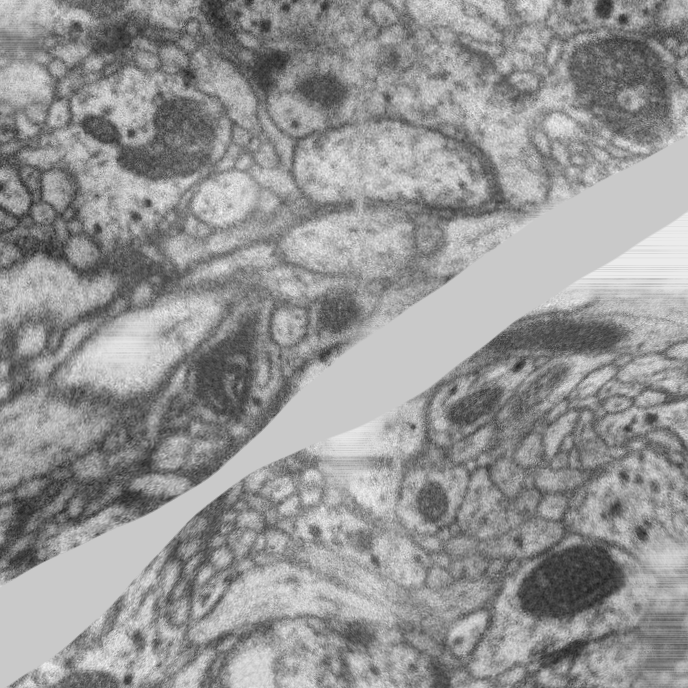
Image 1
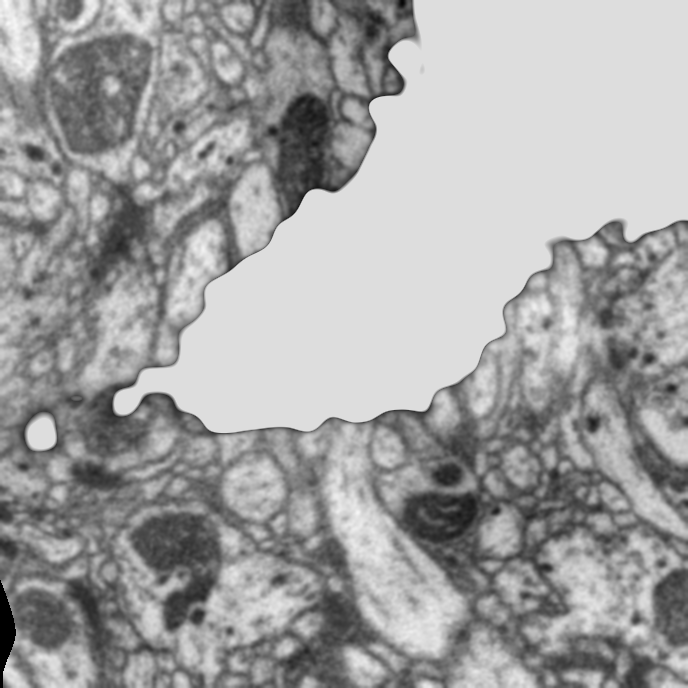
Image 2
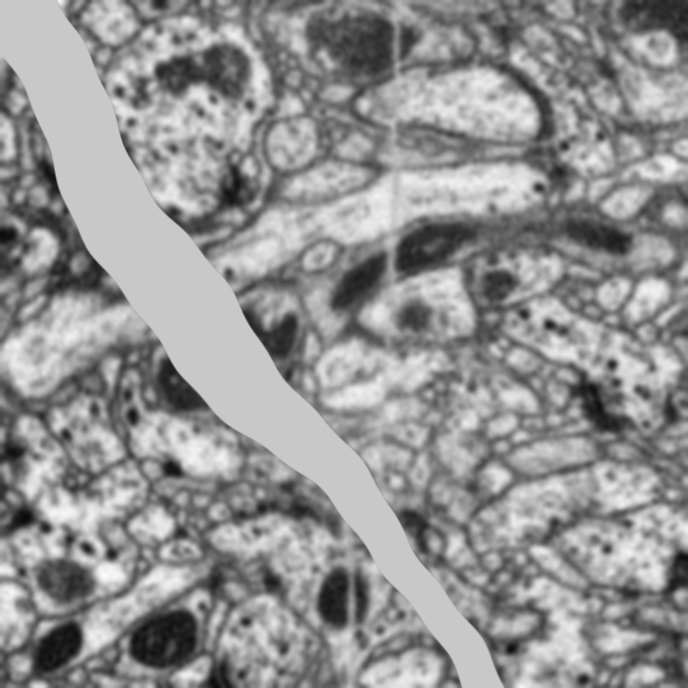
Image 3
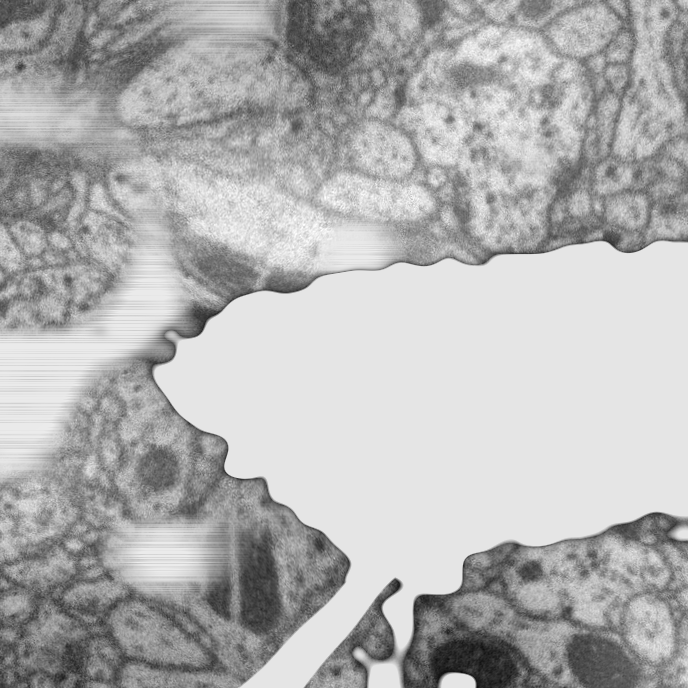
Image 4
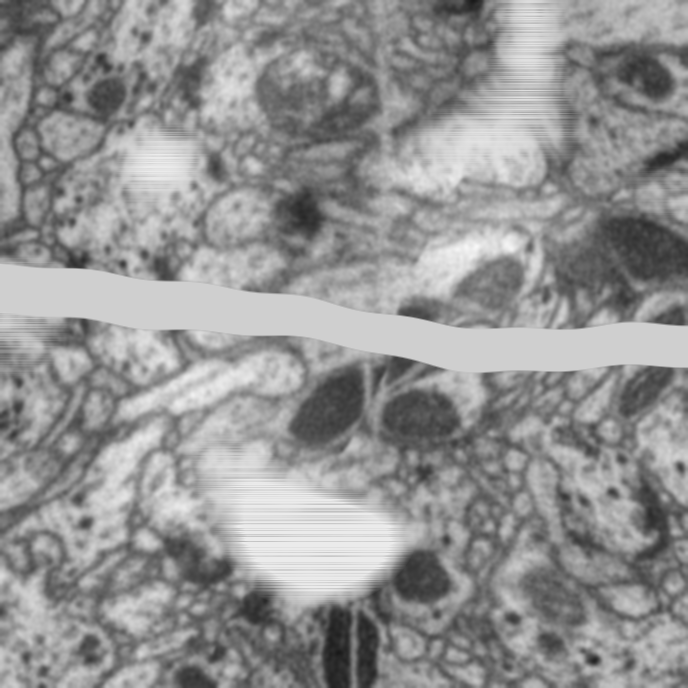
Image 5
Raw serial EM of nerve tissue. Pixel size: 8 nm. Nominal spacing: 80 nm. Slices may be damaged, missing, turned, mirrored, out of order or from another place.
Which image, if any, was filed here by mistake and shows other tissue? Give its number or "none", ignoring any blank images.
none

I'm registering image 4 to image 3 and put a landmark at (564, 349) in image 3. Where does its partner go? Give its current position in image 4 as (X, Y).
(65, 310)

